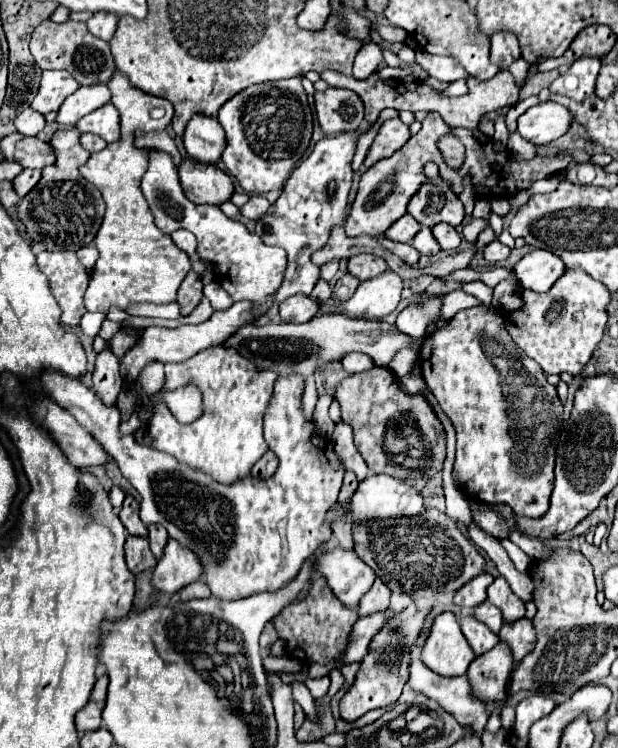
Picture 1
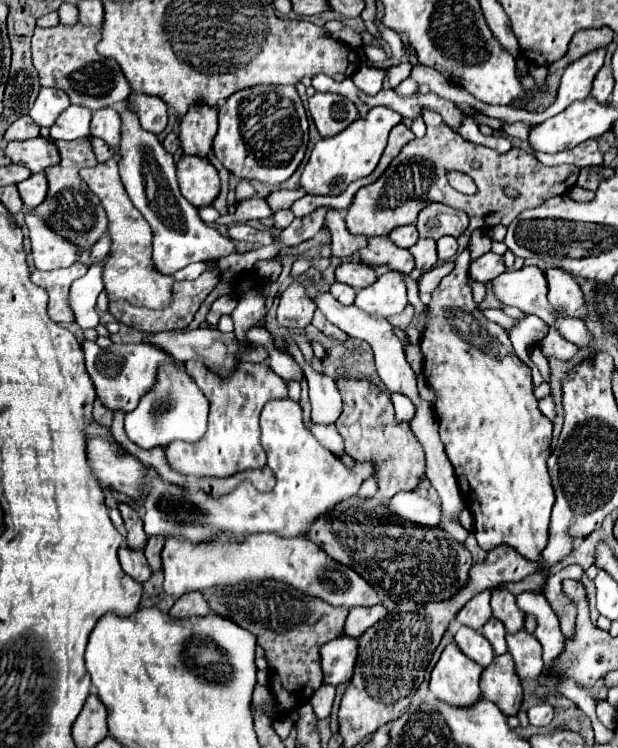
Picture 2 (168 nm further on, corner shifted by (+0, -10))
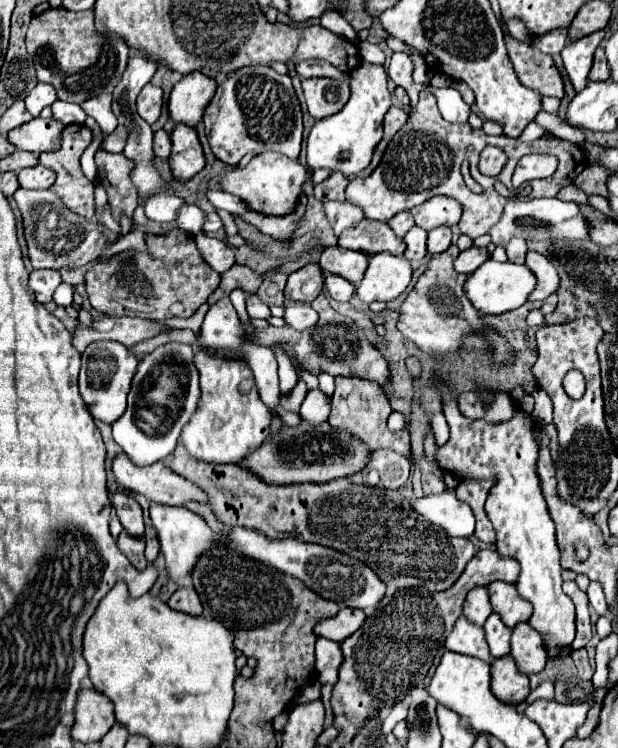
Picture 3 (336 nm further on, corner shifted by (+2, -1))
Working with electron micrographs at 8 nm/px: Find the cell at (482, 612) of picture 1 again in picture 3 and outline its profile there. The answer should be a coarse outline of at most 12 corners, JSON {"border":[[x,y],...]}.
{"border":[[497,613],[483,625],[493,657],[509,653],[511,629]]}

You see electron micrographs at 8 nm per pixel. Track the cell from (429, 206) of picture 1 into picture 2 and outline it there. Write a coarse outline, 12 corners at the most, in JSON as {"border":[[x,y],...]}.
{"border":[[429,204],[419,212],[421,238],[459,238],[465,212]]}

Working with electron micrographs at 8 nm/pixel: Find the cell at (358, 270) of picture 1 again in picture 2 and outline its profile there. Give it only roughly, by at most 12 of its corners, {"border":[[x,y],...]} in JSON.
{"border":[[357,260],[335,268],[335,282],[355,290],[371,286],[375,270]]}

